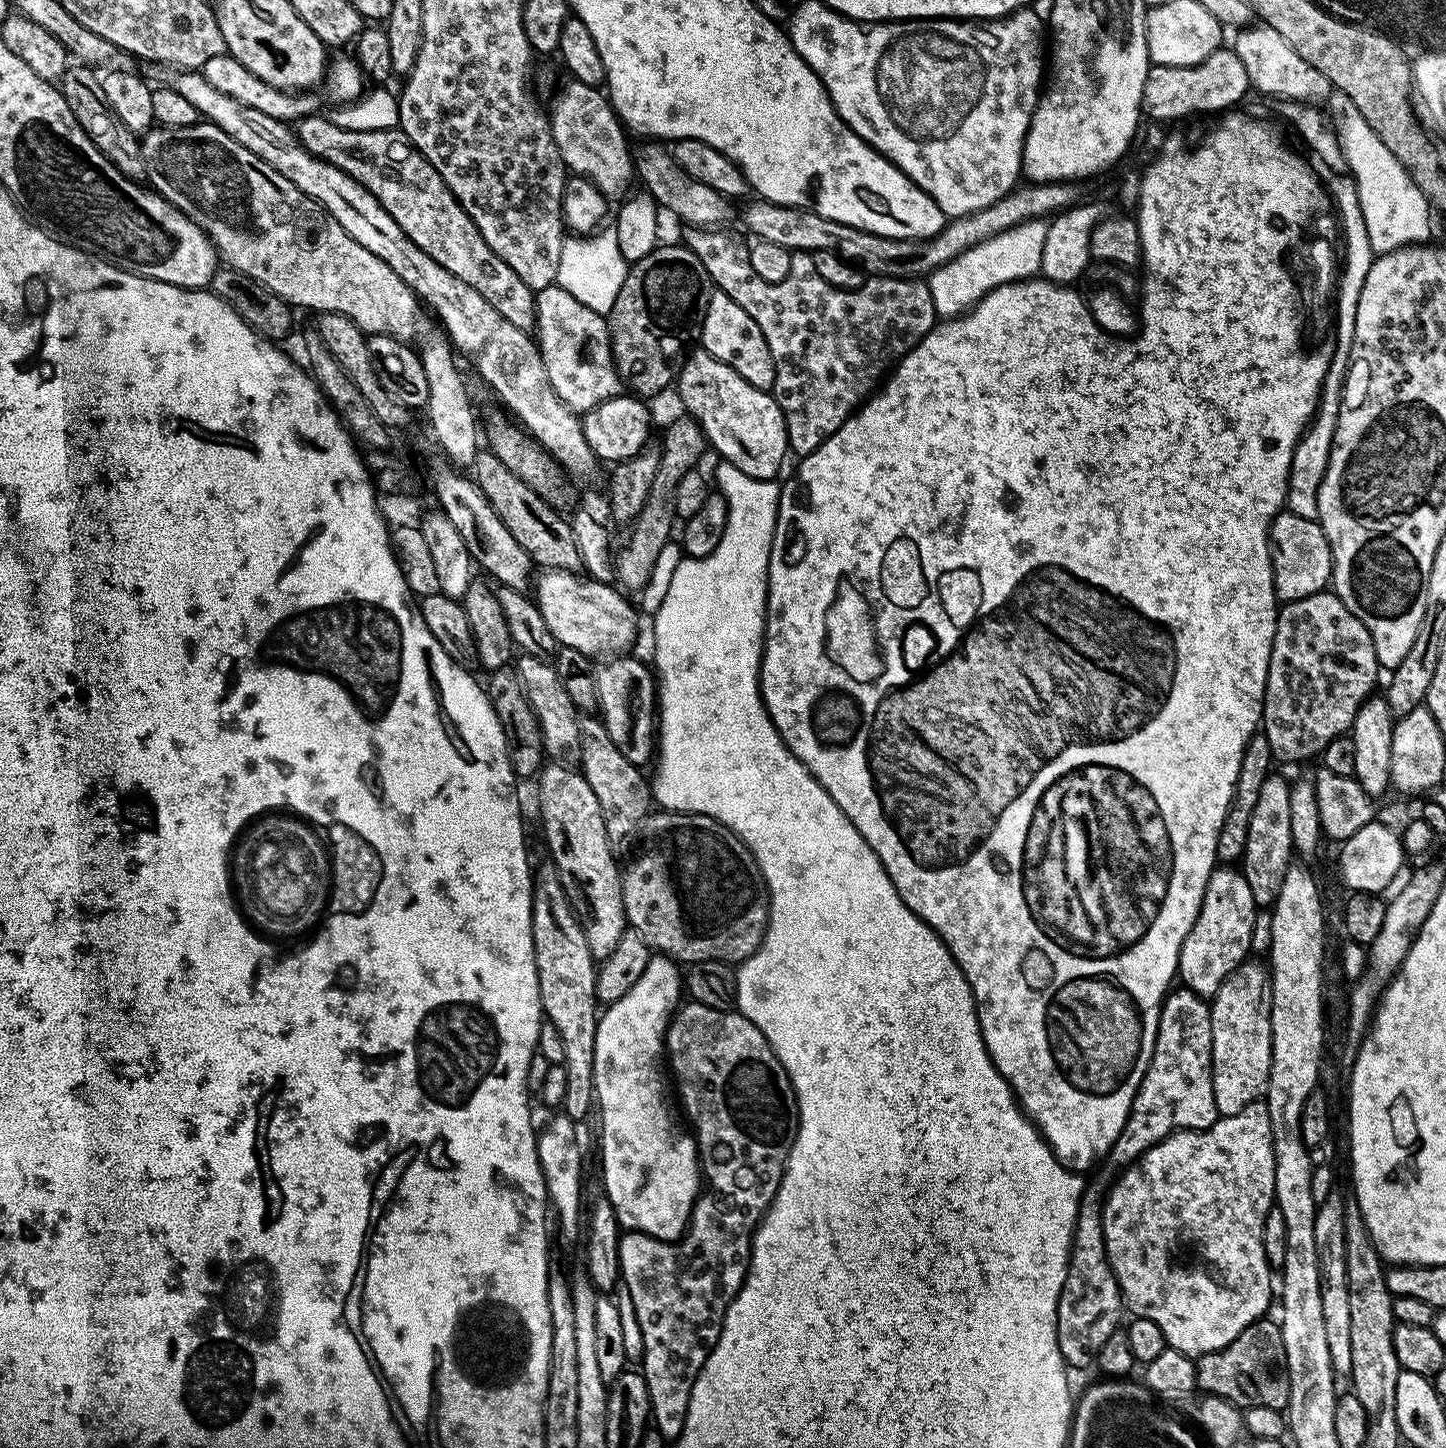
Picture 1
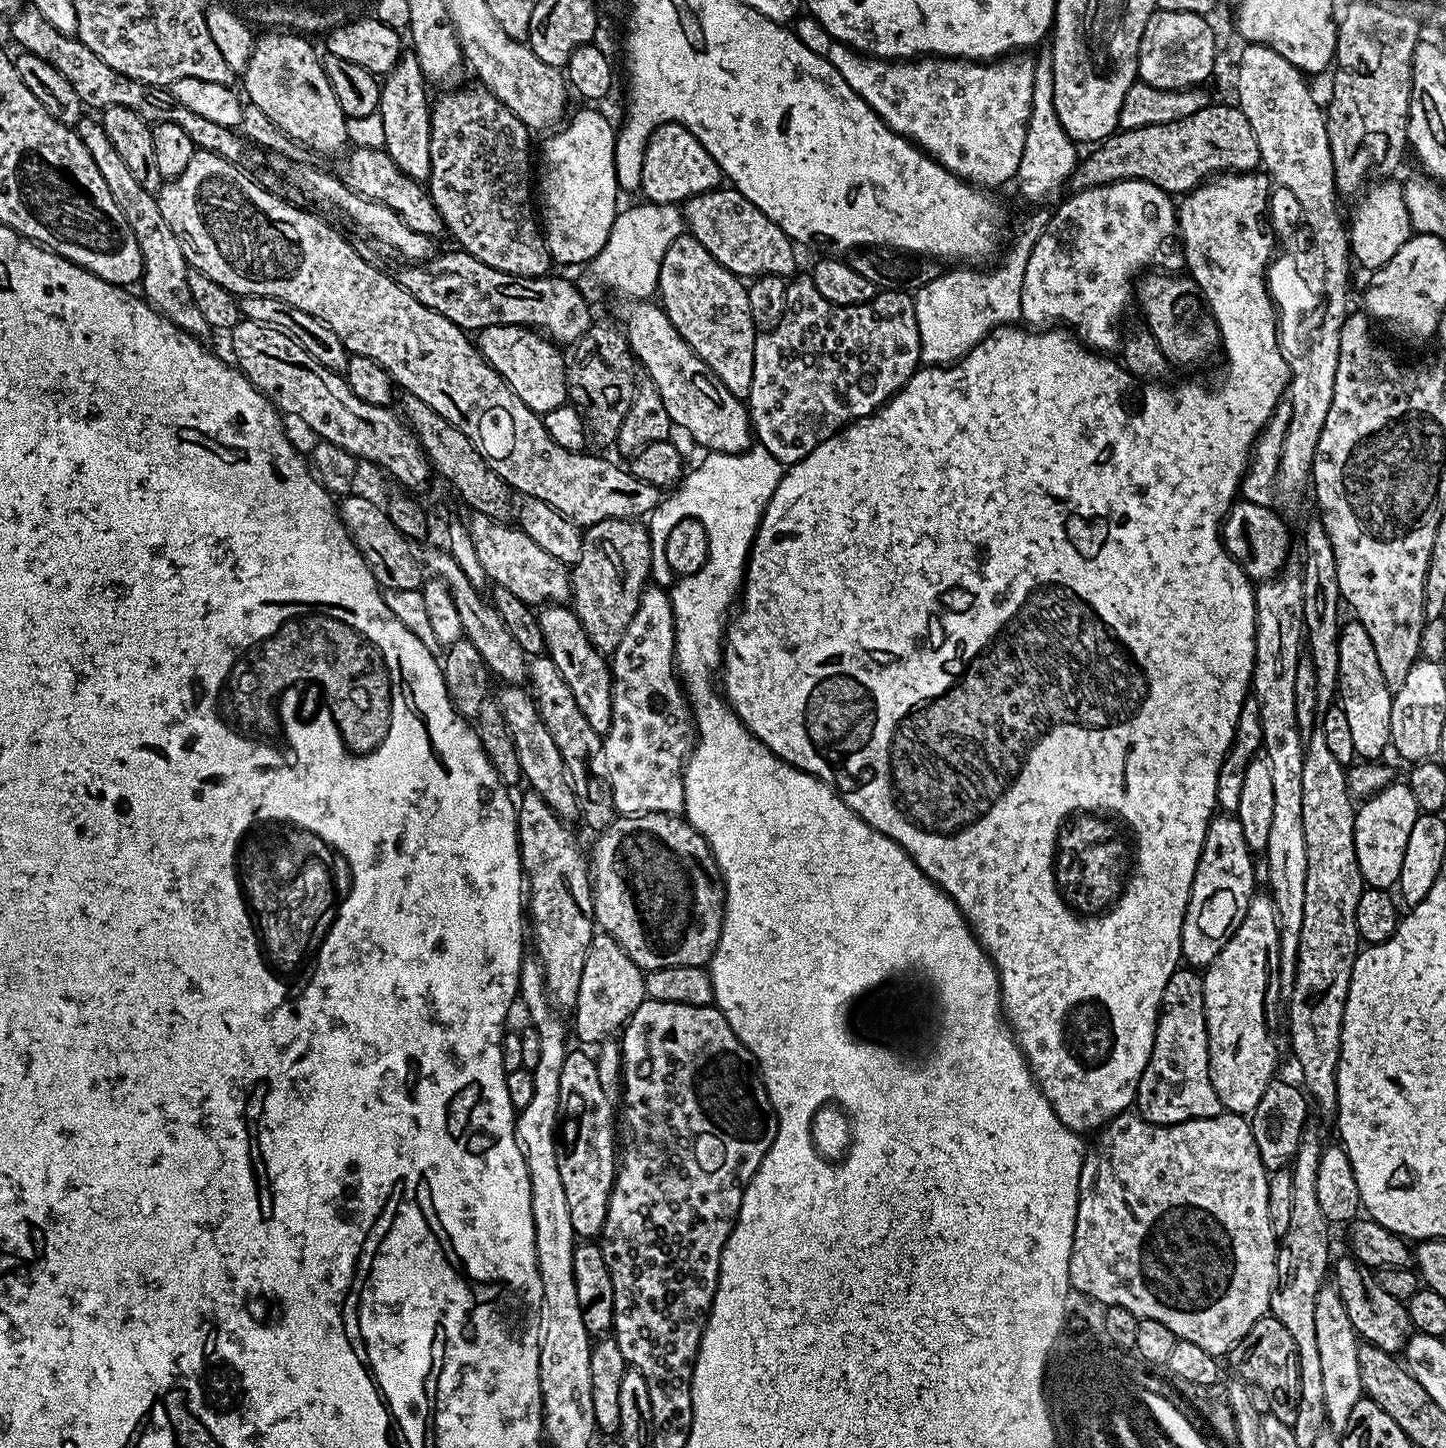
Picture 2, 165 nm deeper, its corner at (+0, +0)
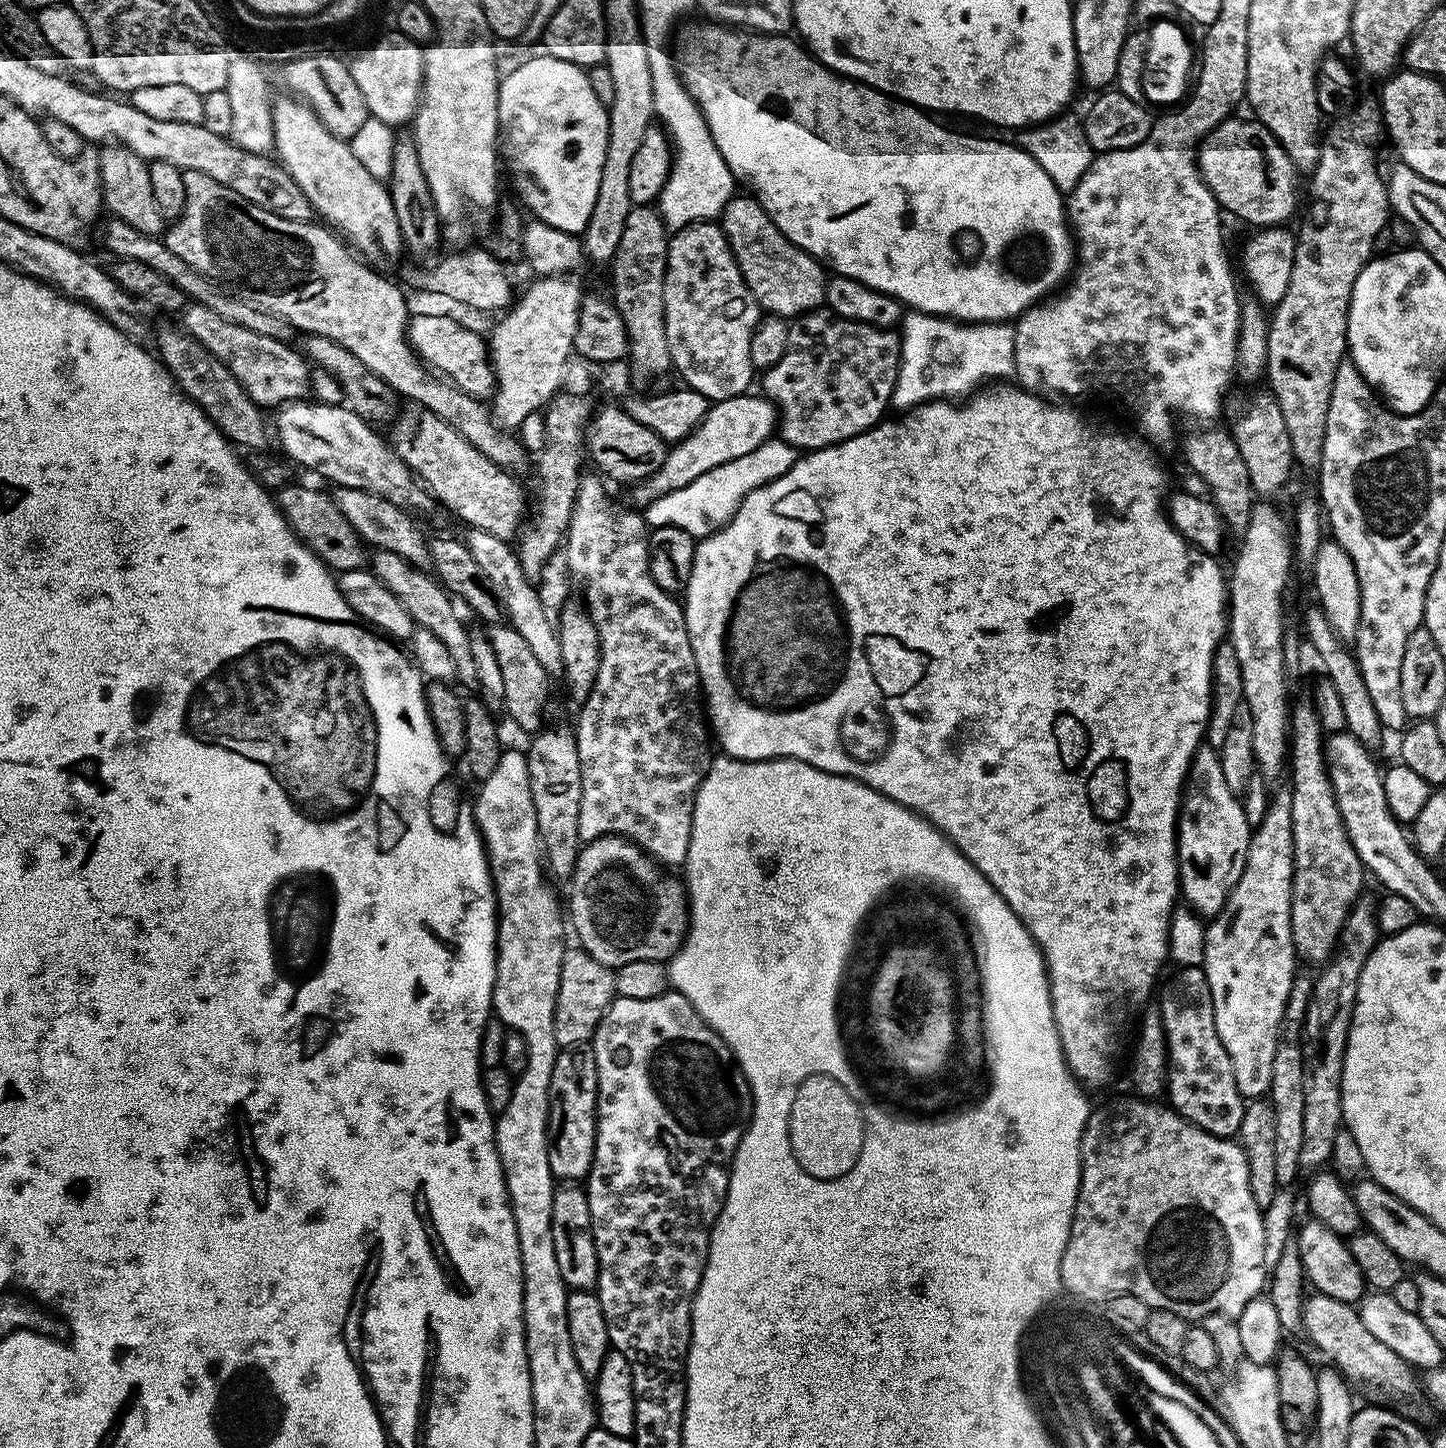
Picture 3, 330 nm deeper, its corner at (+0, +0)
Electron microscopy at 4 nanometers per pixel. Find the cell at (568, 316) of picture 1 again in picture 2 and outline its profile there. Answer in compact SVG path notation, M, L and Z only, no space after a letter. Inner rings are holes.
M499 324L479 329L474 343L484 355L485 362L530 406L530 410L546 413L560 408L568 400L568 374L566 356L547 336L535 328L524 328L521 324Z

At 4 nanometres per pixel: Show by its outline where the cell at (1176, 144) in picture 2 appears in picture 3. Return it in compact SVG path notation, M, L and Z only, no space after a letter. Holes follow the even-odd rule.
M1236 118L1224 119L1219 126L1213 128L1203 140L1200 141L1196 150L1196 166L1200 169L1200 176L1204 180L1204 185L1214 194L1217 204L1225 213L1228 212L1232 216L1237 216L1240 220L1245 220L1248 224L1253 224L1253 229L1263 230L1265 228L1278 228L1287 225L1287 220L1291 218L1296 212L1296 175L1298 169L1290 157L1287 156L1286 150L1281 146L1279 141L1276 140L1274 134L1260 123L1255 118L1249 120L1234 120Z

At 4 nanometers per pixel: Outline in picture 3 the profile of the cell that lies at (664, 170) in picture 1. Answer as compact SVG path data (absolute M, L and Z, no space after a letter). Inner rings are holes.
M751 194L733 195L718 217L724 236L732 247L738 270L757 304L765 313L785 318L803 316L824 304L825 269L809 252L801 252Z

